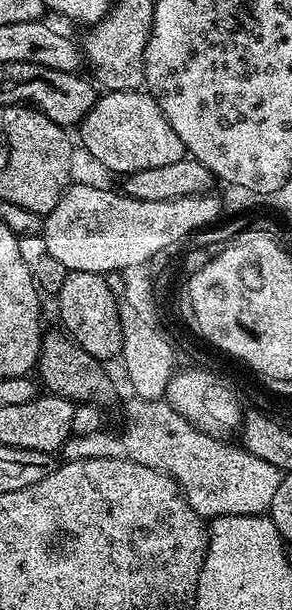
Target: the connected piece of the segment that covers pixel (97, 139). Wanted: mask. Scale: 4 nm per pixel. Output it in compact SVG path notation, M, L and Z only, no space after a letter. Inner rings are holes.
M148 91L139 92L110 92L98 95L97 101L91 106L91 110L82 118L79 131L81 131L81 144L89 151L93 160L98 160L105 168L113 172L128 174L139 170L155 170L155 166L168 166L171 162L179 162L186 159L185 144L175 134L175 126L163 114L163 110L157 104L155 97Z

